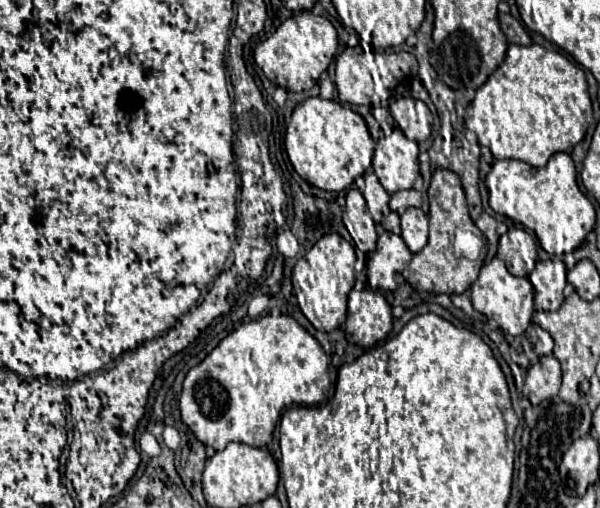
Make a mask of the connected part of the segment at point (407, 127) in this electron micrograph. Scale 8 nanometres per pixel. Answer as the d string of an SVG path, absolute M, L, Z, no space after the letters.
M411 97L393 99L389 105L396 126L410 141L424 141L432 129L432 115L422 101Z

